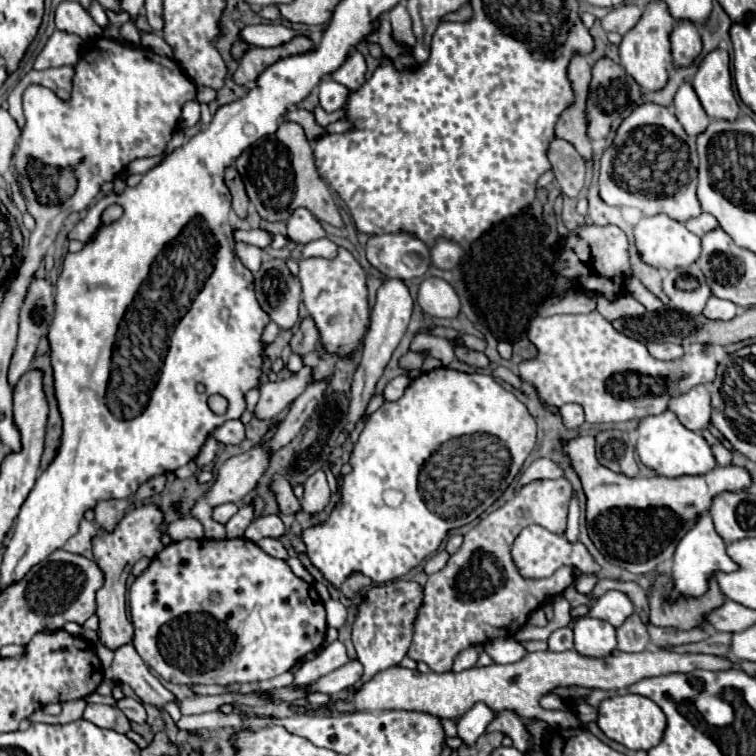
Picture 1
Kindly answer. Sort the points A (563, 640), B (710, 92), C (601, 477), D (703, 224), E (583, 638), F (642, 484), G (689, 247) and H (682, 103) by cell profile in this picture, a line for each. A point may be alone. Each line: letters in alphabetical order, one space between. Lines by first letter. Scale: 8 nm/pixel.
A
B
C F
D
E
G
H

